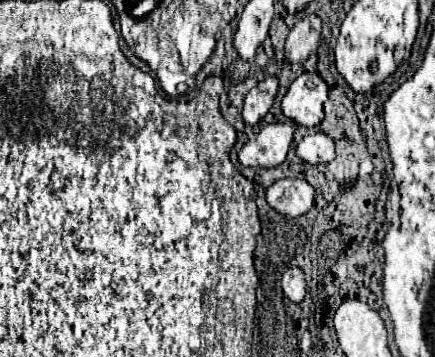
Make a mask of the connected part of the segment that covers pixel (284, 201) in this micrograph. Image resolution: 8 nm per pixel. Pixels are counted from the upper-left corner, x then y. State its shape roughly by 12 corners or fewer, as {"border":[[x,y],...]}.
{"border":[[282,178],[266,200],[284,216],[302,216],[314,206],[306,180]]}

